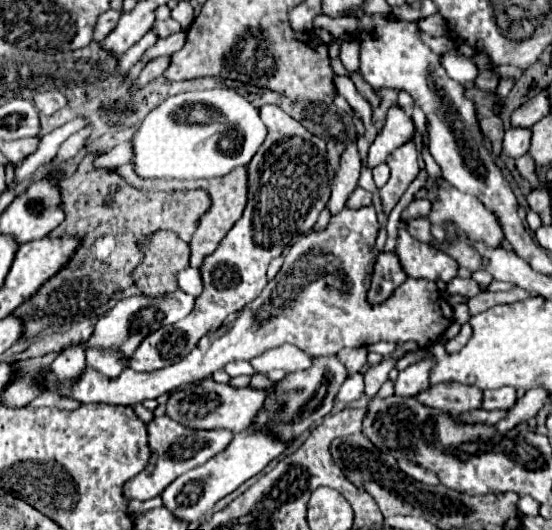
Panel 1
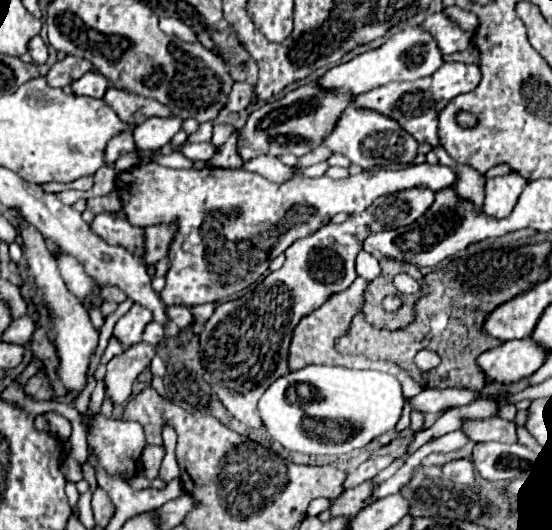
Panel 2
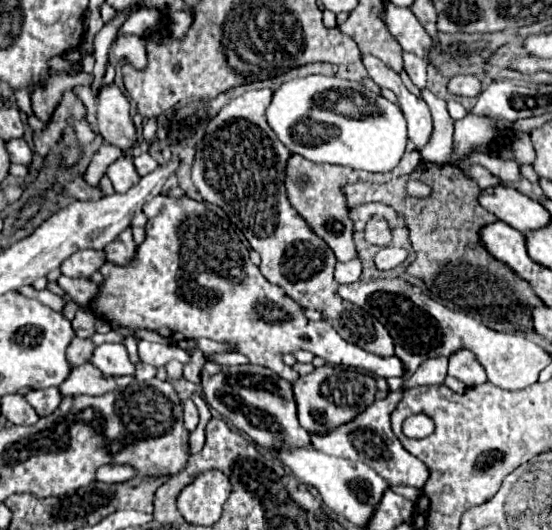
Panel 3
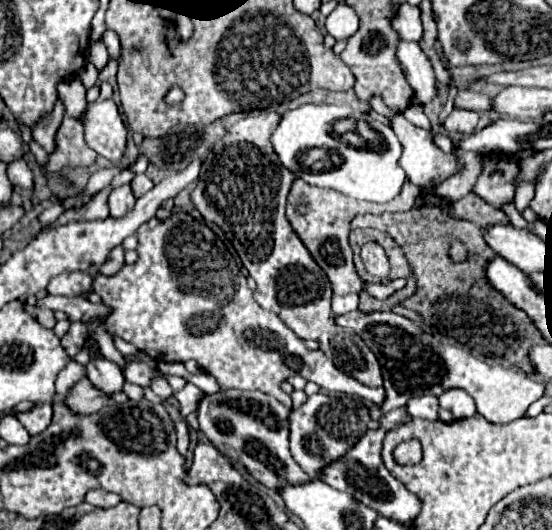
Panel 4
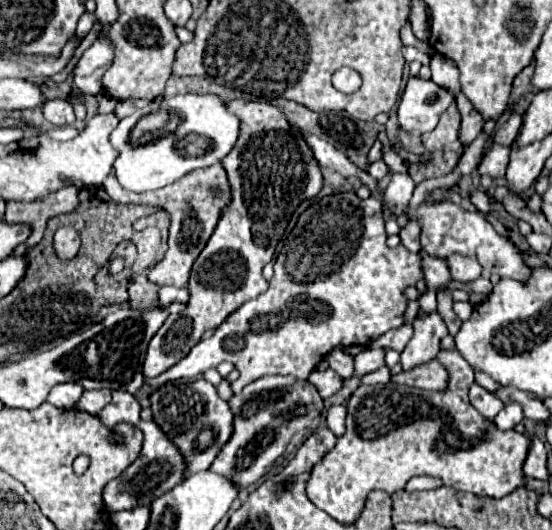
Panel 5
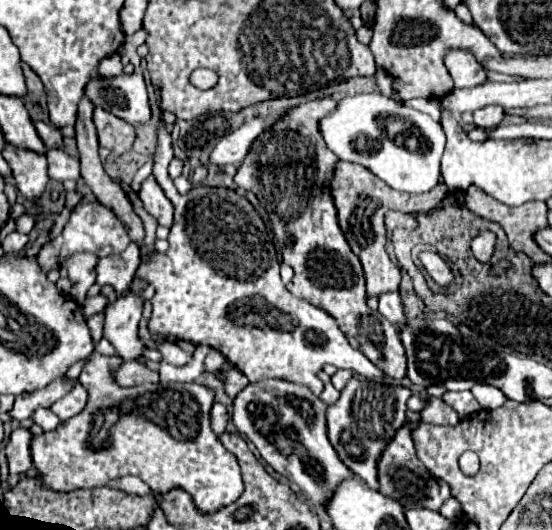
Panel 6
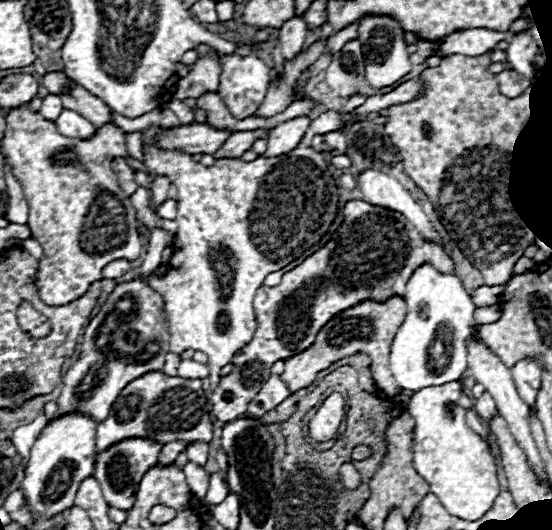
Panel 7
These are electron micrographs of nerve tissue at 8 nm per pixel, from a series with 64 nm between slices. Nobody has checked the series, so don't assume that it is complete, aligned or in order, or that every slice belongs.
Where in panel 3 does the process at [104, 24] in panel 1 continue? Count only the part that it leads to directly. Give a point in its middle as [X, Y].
[424, 9]

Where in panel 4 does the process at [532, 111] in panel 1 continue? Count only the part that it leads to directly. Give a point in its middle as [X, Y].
[7, 146]

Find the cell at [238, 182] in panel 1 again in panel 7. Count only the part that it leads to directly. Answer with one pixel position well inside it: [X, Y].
[369, 328]

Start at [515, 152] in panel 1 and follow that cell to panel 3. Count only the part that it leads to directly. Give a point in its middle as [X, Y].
[20, 153]

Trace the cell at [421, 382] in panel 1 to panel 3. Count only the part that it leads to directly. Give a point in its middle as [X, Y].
[113, 359]

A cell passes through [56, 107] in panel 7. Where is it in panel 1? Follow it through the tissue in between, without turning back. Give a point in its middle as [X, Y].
[533, 399]

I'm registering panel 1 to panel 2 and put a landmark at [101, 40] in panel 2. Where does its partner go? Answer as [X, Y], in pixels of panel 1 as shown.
[494, 447]

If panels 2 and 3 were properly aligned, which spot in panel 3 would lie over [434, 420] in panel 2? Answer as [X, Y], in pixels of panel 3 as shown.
[436, 128]

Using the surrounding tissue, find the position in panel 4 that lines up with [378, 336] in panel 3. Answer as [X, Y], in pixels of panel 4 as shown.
[370, 365]

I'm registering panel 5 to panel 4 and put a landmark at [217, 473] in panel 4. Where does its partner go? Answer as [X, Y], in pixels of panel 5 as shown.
[309, 458]

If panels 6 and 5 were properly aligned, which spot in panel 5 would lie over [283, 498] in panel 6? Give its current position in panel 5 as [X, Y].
[268, 498]

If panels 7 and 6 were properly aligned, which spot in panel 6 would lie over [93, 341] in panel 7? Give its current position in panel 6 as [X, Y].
[283, 463]

